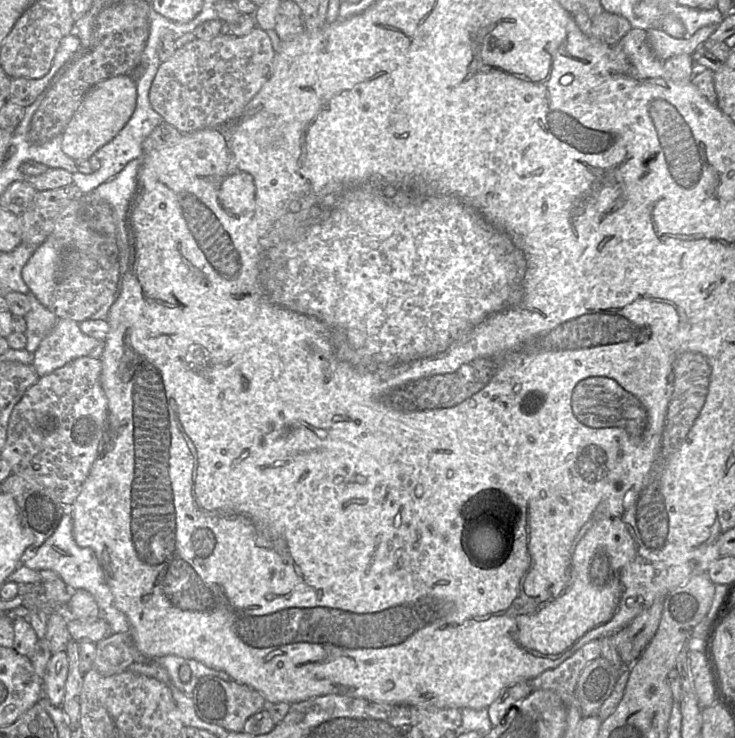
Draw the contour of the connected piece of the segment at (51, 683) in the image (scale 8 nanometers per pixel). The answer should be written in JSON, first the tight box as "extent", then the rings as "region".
{"extent":[42,651,68,707],"region":[[[59,651],[51,656],[42,678],[43,696],[56,706],[61,707],[64,700],[68,669],[67,653]]]}

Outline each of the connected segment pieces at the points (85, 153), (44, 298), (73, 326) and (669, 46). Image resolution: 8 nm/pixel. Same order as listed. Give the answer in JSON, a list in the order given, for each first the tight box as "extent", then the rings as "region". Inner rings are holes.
[{"extent":[62,75,137,159],"region":[[[119,75],[95,84],[83,97],[62,133],[62,150],[70,158],[89,159],[110,142],[131,118],[137,101],[137,86],[131,75]]]},{"extent":[22,234,62,307],"region":[[[50,234],[38,246],[22,270],[22,277],[30,291],[46,307],[49,306],[62,261],[58,242]]]},{"extent":[31,318,98,378],"region":[[[58,318],[52,331],[33,353],[31,364],[41,378],[79,357],[88,356],[98,342],[84,334],[76,321]]]},{"extent":[647,25,717,61],"region":[[[717,25],[704,26],[690,38],[674,38],[661,29],[647,30],[648,41],[657,58],[664,61],[677,55],[693,55],[707,41]]]}]

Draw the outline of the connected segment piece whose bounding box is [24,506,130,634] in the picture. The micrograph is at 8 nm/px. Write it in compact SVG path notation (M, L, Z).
M72 506L64 509L63 516L55 532L37 549L32 557L24 561L24 564L36 571L43 569L54 571L71 590L83 589L88 591L98 605L99 617L106 621L111 633L130 634L129 621L125 614L115 606L112 592L94 552L90 548L79 547L73 538L71 508Z

